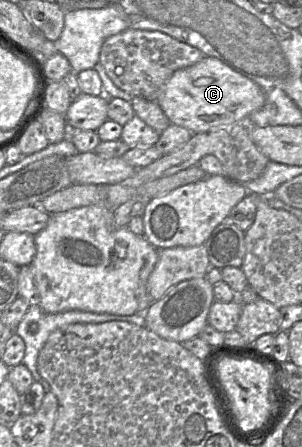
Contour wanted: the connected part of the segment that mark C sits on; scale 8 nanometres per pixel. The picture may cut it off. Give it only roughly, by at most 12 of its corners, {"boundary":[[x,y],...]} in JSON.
{"boundary":[[206,56],[156,102],[195,134],[245,123],[264,105],[251,79]]}

